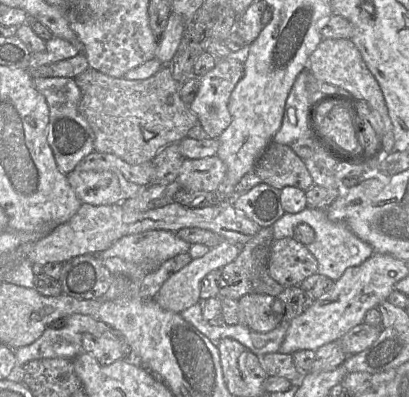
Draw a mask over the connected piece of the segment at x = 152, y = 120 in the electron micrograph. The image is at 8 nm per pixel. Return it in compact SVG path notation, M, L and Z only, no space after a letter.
M163 66L153 76L144 80L115 78L88 68L74 78L81 91L79 111L94 132L94 150L111 153L129 164L137 165L152 161L165 146L179 143L188 131L199 123L197 116L180 97L180 85L172 77L169 66Z

